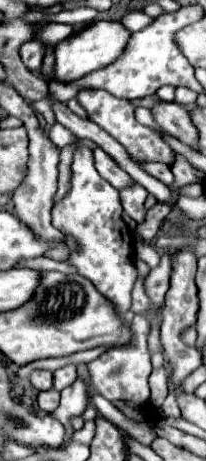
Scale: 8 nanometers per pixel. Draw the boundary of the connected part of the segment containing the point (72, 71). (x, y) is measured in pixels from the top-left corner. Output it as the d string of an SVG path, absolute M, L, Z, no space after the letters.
M95 21L89 27L77 31L69 39L55 45L55 77L61 83L71 83L85 77L91 71L107 67L123 55L131 31L125 29L119 21Z

